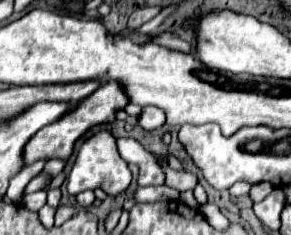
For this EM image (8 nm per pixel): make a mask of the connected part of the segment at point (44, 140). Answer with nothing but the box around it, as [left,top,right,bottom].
[24,80,128,164]

